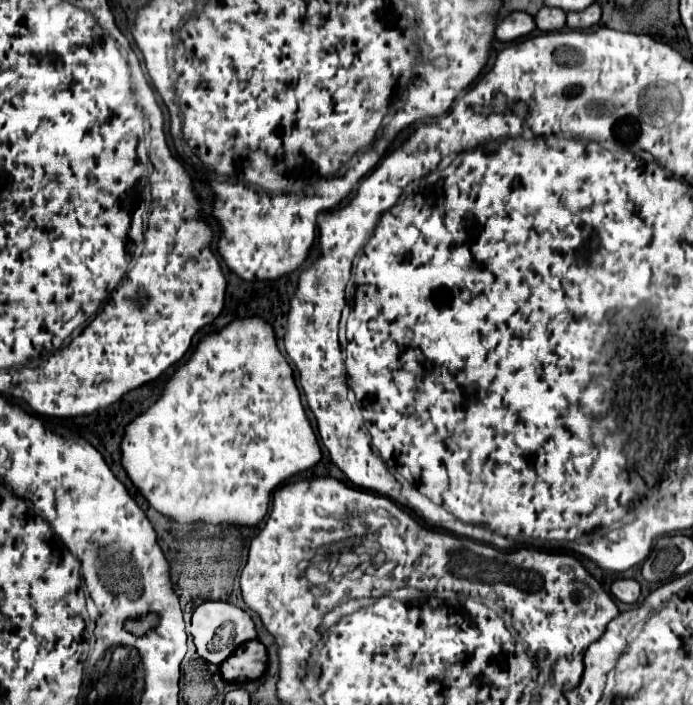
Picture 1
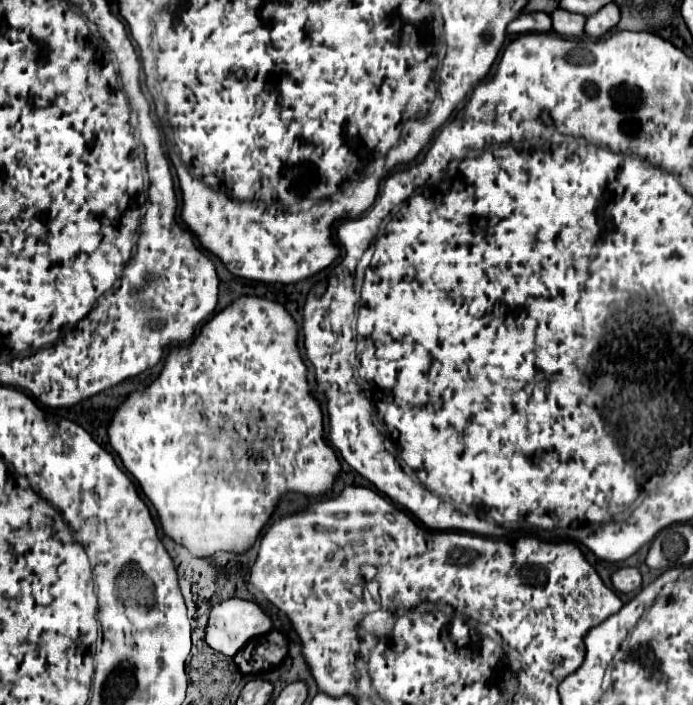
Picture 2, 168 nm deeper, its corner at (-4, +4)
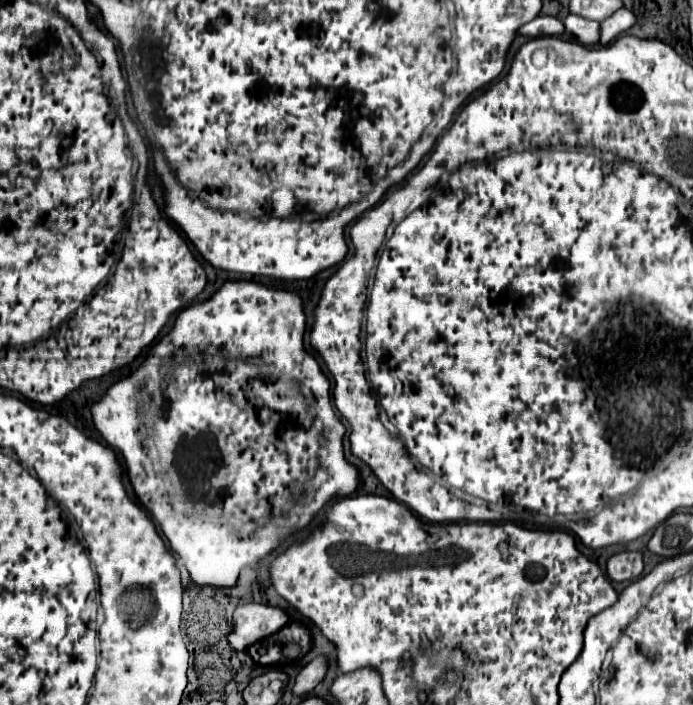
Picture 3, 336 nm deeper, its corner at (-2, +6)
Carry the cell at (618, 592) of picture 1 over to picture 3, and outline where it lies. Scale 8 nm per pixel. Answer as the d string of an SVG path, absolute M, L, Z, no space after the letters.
M622 551L614 557L608 559L608 577L612 581L634 581L642 575L642 555L640 553L630 553L630 551Z

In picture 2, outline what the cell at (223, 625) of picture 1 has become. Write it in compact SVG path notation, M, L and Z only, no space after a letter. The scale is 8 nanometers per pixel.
M226 599L212 607L206 643L228 657L234 657L246 641L272 629L272 619L252 601Z

